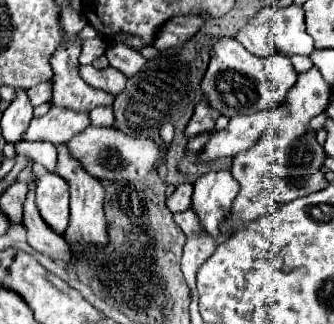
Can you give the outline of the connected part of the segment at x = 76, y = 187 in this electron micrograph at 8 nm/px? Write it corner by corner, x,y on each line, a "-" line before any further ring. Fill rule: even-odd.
60,142
54,144
58,150
58,166
56,172
70,184
70,224
66,228
66,238
72,244
72,248
82,248
86,244
96,244
96,246
104,246
108,242
108,234
106,234
106,218
102,212
102,204
104,204
104,188
100,184
100,180
96,180
92,174
84,172
84,166
72,156
68,154
68,144

